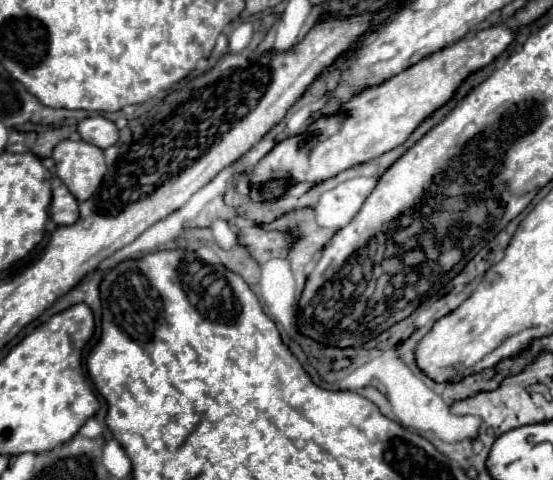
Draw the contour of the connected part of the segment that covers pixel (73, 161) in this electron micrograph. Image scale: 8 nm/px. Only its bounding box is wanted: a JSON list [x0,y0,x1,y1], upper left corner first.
[52,140,108,202]

